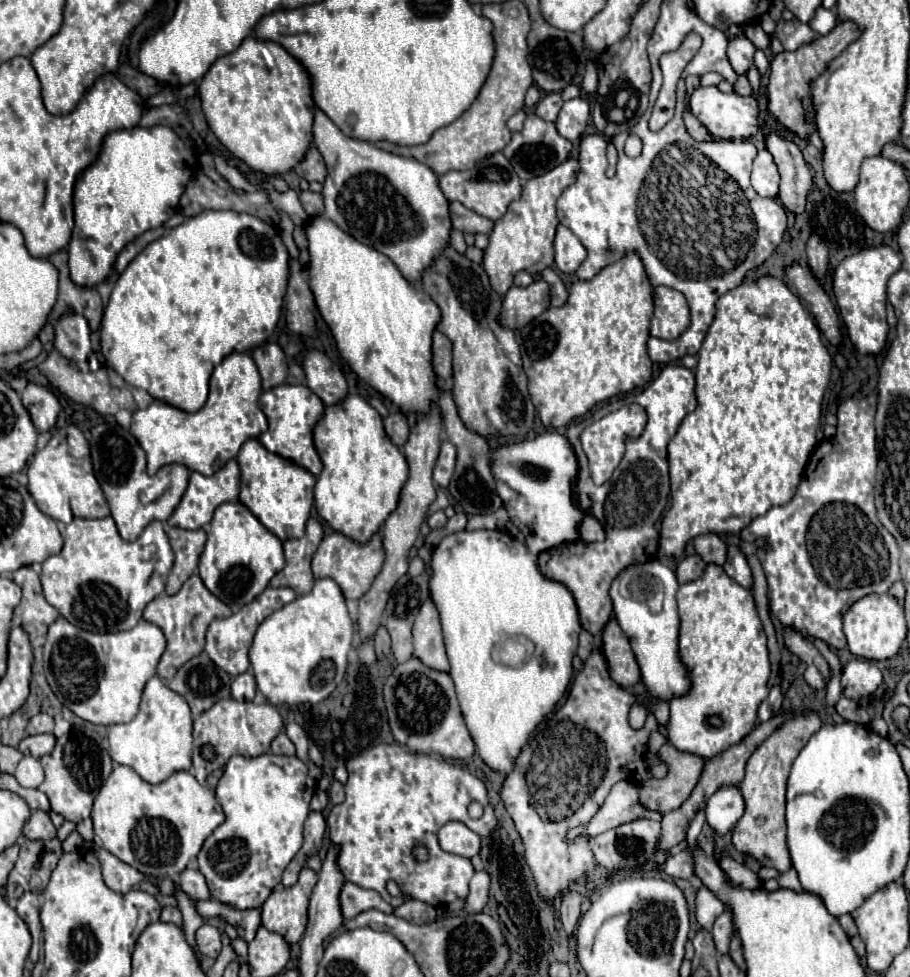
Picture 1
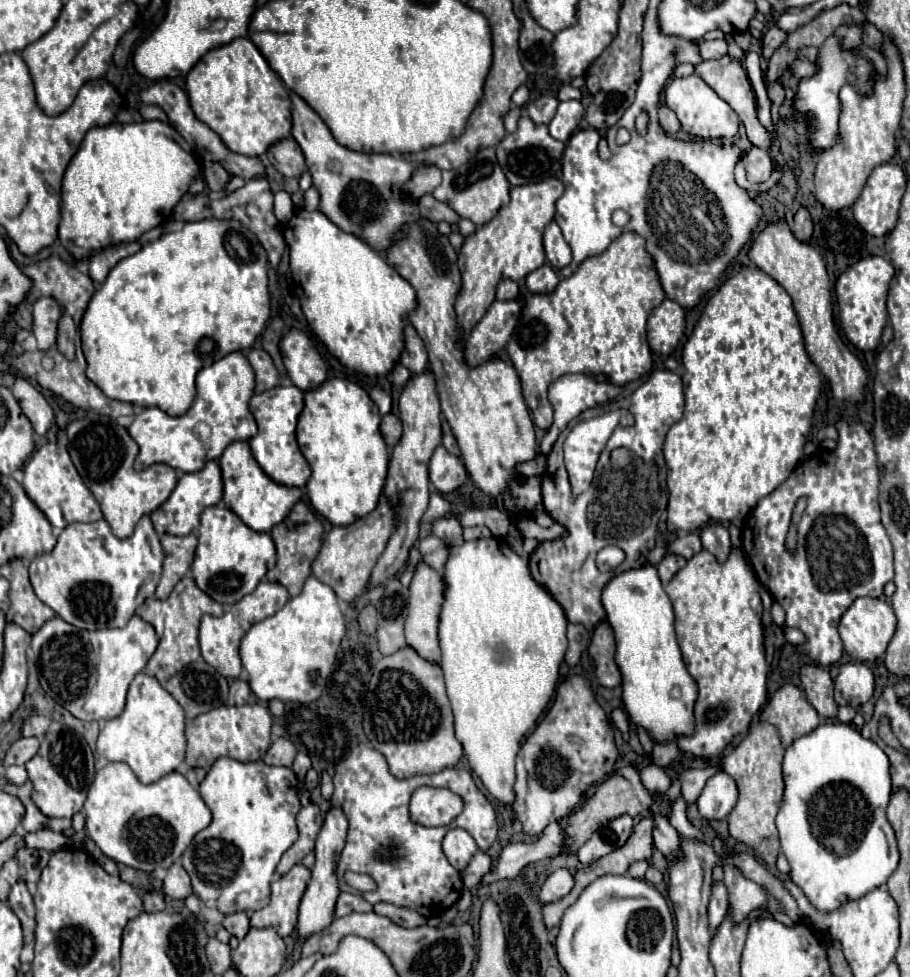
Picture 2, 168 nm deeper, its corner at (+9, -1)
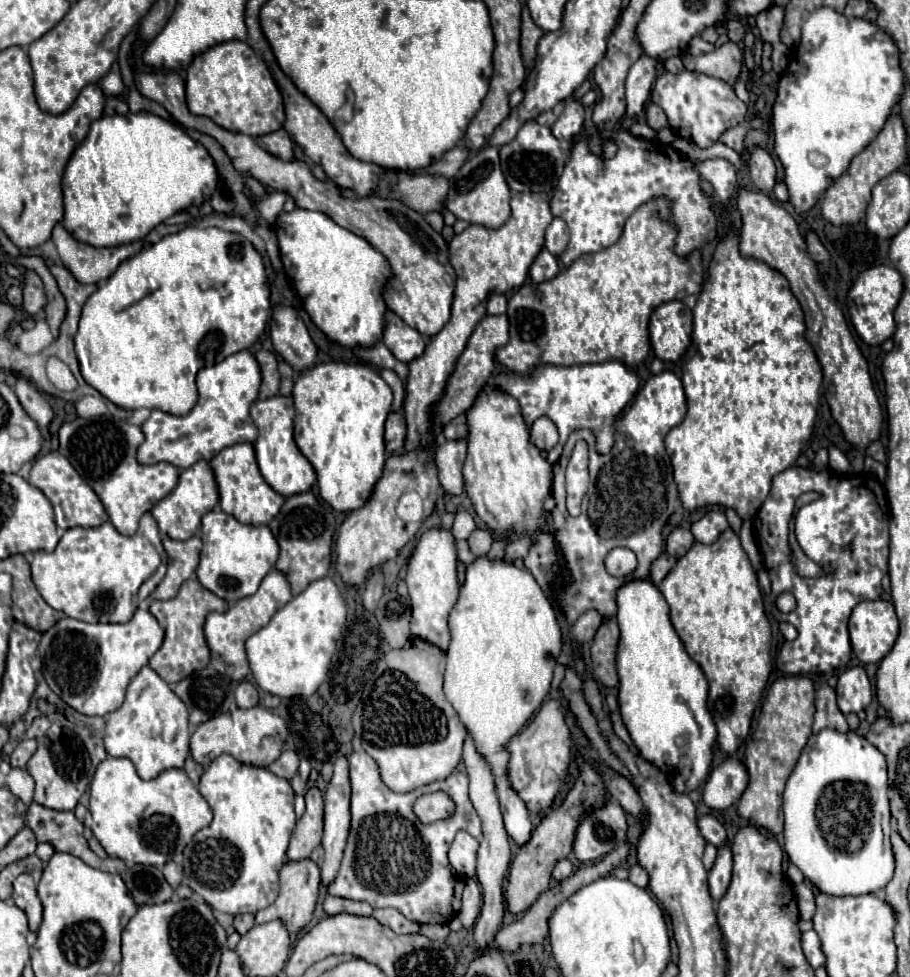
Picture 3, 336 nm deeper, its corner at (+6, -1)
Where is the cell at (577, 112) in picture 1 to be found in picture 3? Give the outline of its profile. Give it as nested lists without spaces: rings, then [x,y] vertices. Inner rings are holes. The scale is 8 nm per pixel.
[[[570,97],[564,101],[564,111],[552,125],[552,133],[556,139],[572,141],[582,131],[582,123],[584,123],[584,107],[580,101]]]

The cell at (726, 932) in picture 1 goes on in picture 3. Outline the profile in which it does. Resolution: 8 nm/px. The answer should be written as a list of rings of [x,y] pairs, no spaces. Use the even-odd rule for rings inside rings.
[[[726,845],[718,849],[718,859],[710,871],[710,895],[714,901],[720,901],[720,897],[724,897],[730,879],[732,879],[732,853],[730,845]]]

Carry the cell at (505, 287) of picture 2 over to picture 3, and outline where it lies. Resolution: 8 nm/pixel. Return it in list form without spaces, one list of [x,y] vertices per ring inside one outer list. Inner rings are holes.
[[[492,295],[492,297],[488,299],[488,315],[506,313],[506,307],[508,307],[506,295]]]

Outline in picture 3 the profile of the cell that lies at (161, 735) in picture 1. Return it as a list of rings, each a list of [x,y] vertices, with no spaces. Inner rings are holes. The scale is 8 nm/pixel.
[[[142,667],[130,681],[126,701],[106,721],[104,747],[112,757],[126,757],[134,763],[142,779],[158,777],[166,769],[182,769],[190,753],[188,749],[188,711],[186,705],[174,695],[166,681],[160,679],[150,667]]]

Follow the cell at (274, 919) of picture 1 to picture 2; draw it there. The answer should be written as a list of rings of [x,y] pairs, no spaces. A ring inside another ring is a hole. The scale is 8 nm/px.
[[[295,865],[289,873],[277,877],[271,883],[271,901],[267,907],[251,915],[251,927],[273,927],[281,937],[293,933],[297,925],[297,911],[301,897],[311,879],[311,871],[305,865]]]

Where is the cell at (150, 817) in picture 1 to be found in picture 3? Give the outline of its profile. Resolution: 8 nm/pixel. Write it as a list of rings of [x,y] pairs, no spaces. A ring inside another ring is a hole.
[[[108,757],[98,765],[89,790],[94,837],[110,857],[128,863],[162,867],[166,861],[176,861],[188,841],[212,821],[210,805],[182,769],[168,769],[156,779],[144,781],[130,759]]]

